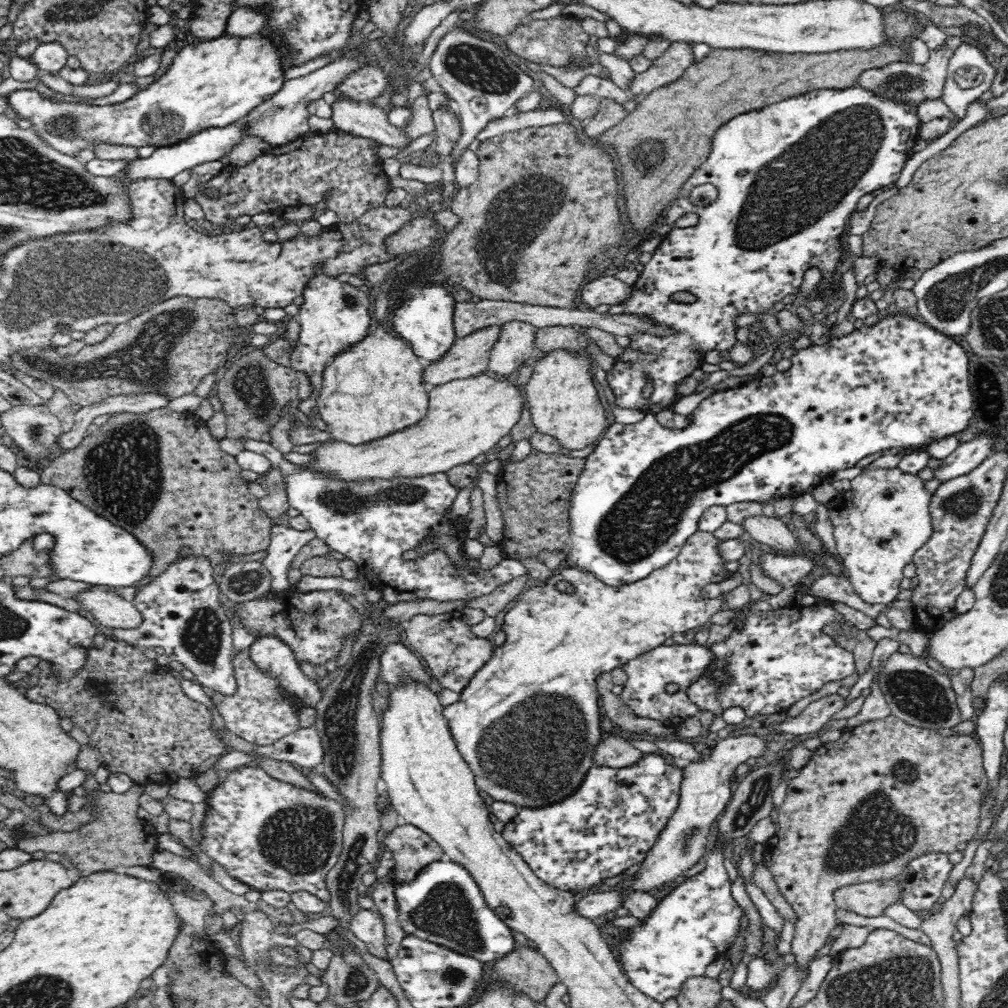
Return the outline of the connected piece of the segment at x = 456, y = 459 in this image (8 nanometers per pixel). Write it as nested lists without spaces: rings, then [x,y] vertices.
[[[484,373],[428,388],[428,412],[416,424],[364,444],[348,444],[335,439],[326,441],[308,453],[314,460],[301,465],[301,468],[330,479],[357,483],[445,473],[470,463],[486,450],[496,450],[500,438],[518,422],[526,397],[524,389],[516,389],[512,381],[513,378],[498,378]]]

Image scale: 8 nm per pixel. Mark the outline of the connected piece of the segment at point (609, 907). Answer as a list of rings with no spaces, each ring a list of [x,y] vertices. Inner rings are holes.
[[[623,890],[603,893],[589,892],[579,895],[572,909],[580,915],[593,921],[596,917],[608,915],[620,906]]]

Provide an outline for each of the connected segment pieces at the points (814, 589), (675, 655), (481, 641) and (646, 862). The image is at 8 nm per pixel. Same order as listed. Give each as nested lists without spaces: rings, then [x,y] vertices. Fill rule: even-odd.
[[[828,575],[827,578],[818,578],[810,585],[811,595],[831,602],[840,602],[862,611],[871,619],[876,619],[885,604],[868,604],[856,594],[852,583],[843,576]]]
[[[693,643],[660,644],[621,666],[621,670],[627,675],[627,682],[617,698],[637,717],[657,720],[677,729],[688,716],[700,714],[698,706],[689,700],[687,689],[699,680],[712,664],[712,651],[708,648]],[[668,684],[677,684],[678,691],[668,693],[666,691]]]
[[[453,610],[436,616],[415,614],[406,622],[402,634],[404,643],[417,653],[437,682],[460,694],[473,675],[491,660],[494,650],[489,637],[474,635],[470,627],[471,624],[463,616],[456,617]]]
[[[738,736],[718,740],[718,744],[705,752],[701,762],[684,764],[684,778],[681,784],[680,806],[665,824],[665,829],[658,837],[657,843],[643,860],[641,869],[631,879],[631,884],[625,890],[640,890],[650,892],[662,888],[664,884],[678,878],[684,870],[692,868],[702,858],[708,844],[708,832],[714,820],[724,812],[732,799],[734,787],[730,786],[730,776],[734,774],[738,764],[748,758],[761,757],[766,752],[766,742],[769,737]]]

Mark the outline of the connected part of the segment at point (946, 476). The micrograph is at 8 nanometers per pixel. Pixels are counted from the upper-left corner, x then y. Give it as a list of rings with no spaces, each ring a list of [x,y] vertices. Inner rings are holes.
[[[981,435],[972,441],[959,443],[958,448],[948,458],[942,459],[940,466],[933,470],[933,478],[945,483],[972,472],[993,452],[994,440],[996,438],[992,436]]]

